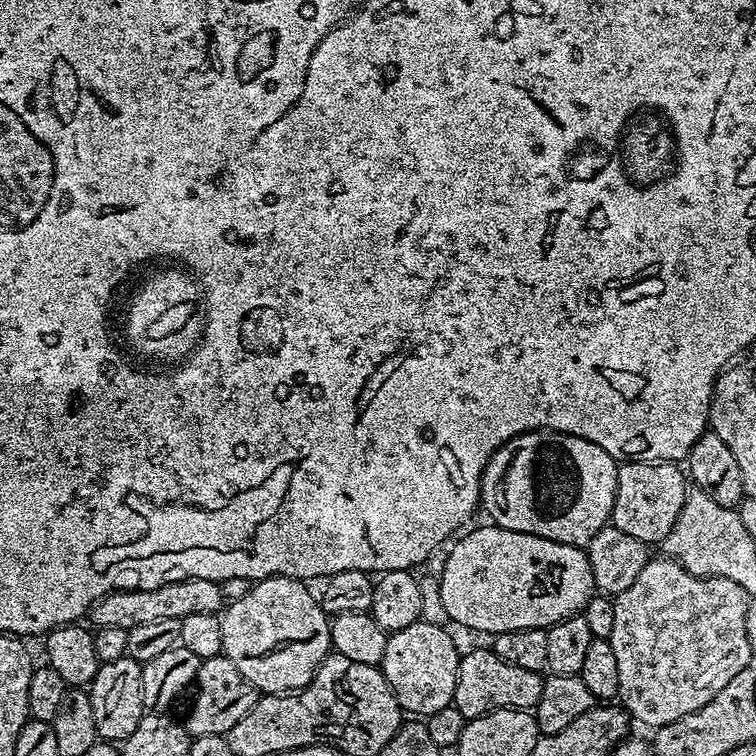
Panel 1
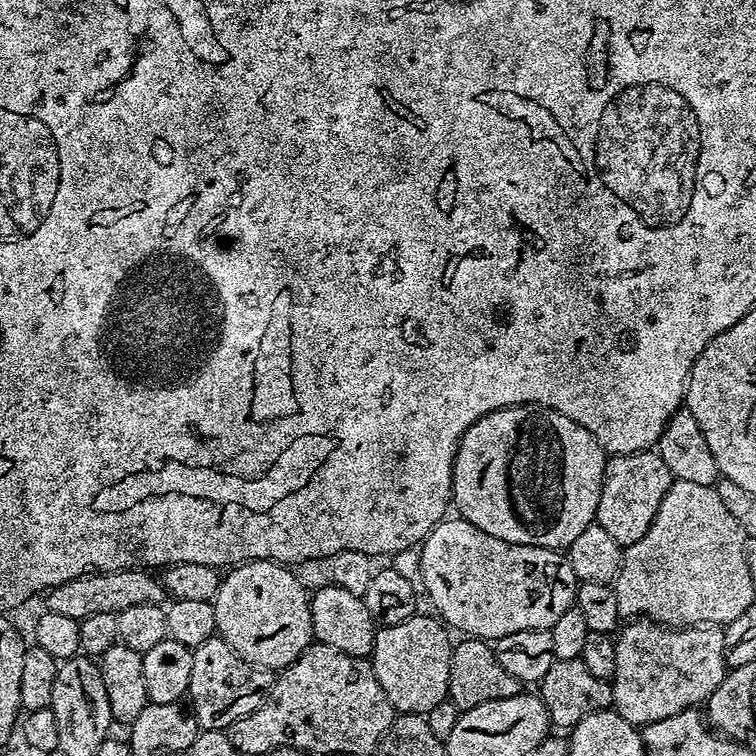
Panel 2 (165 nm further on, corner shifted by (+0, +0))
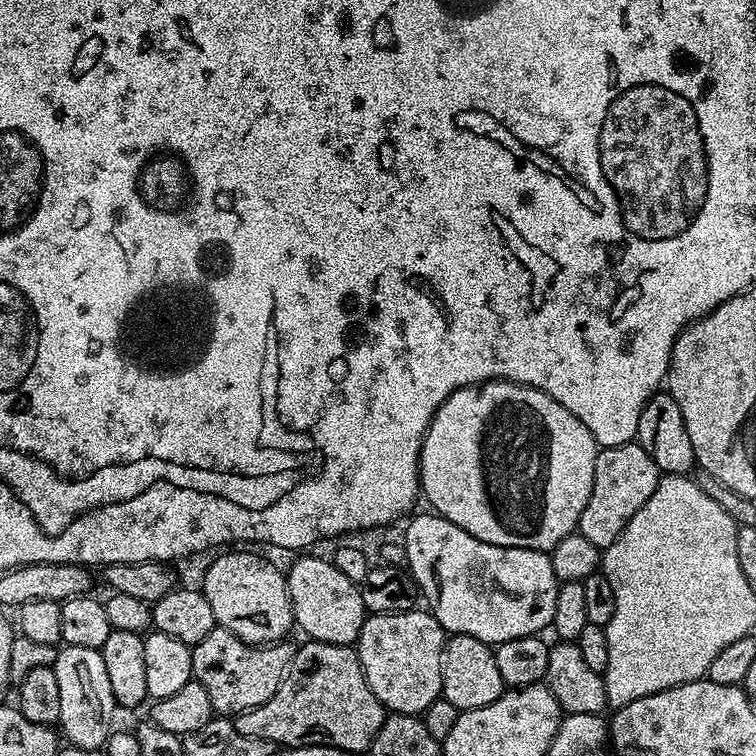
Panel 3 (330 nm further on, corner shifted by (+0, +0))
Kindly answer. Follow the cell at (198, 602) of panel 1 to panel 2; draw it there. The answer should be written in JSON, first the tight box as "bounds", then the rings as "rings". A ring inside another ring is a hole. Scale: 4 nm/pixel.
{"bounds":[43,567,166,621],"rings":[[[135,567],[119,568],[117,572],[89,572],[87,576],[62,582],[62,586],[51,588],[43,597],[43,607],[54,614],[66,614],[66,618],[82,621],[90,618],[90,614],[118,613],[127,610],[129,606],[163,605],[166,600],[163,583],[157,577],[155,580],[148,570]]]}

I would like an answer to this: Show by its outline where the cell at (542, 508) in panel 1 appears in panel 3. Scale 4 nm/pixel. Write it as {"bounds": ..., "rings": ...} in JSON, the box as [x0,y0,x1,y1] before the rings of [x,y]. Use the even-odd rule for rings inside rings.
{"bounds":[420,380,598,552],"rings":[[[485,380],[482,384],[467,384],[465,388],[456,388],[448,395],[442,403],[436,407],[436,412],[432,416],[424,441],[420,447],[420,491],[423,499],[428,499],[428,504],[433,513],[443,516],[445,520],[454,522],[466,534],[478,538],[482,542],[490,542],[494,546],[503,548],[533,548],[539,552],[548,552],[562,538],[573,535],[577,531],[582,510],[586,510],[586,502],[590,502],[590,490],[594,486],[594,462],[598,445],[595,438],[550,394],[546,394],[537,388],[531,388],[525,384],[515,384],[509,380]]]}

